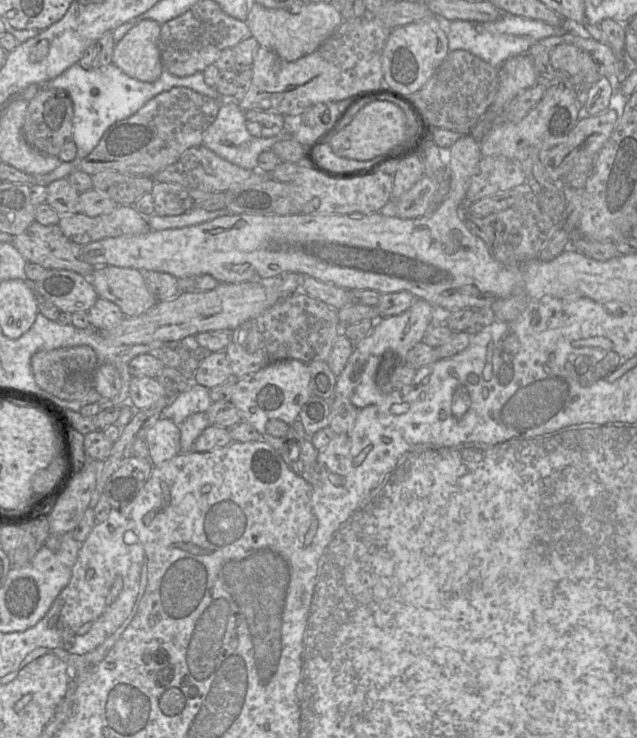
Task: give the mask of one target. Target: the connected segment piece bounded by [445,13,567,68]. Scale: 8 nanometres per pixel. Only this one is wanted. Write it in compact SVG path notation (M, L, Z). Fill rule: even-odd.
M503 13L500 18L491 22L472 22L453 20L445 24L449 50L466 50L484 60L493 67L499 68L512 56L527 53L529 48L539 40L561 35L567 30L554 27L541 20L534 20L510 13Z

